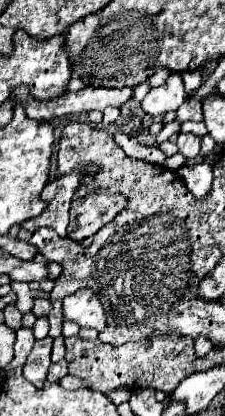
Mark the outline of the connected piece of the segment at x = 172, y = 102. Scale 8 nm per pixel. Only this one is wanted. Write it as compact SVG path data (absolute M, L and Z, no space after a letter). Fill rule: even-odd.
M170 74L170 78L166 80L164 86L152 88L144 96L144 100L140 102L140 108L144 110L144 114L160 118L166 112L178 110L184 100L186 100L186 94L184 94L182 74Z

